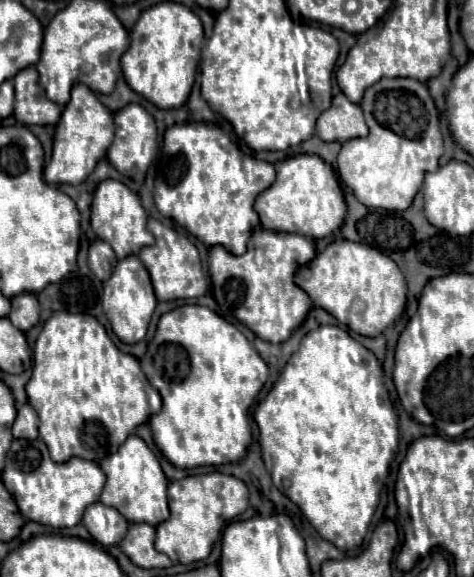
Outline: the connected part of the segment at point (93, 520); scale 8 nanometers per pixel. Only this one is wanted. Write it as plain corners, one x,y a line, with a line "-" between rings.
101,502
87,506
83,524
89,530
89,534
103,546
119,544
127,532
127,526
129,526
129,522
115,508
103,506

